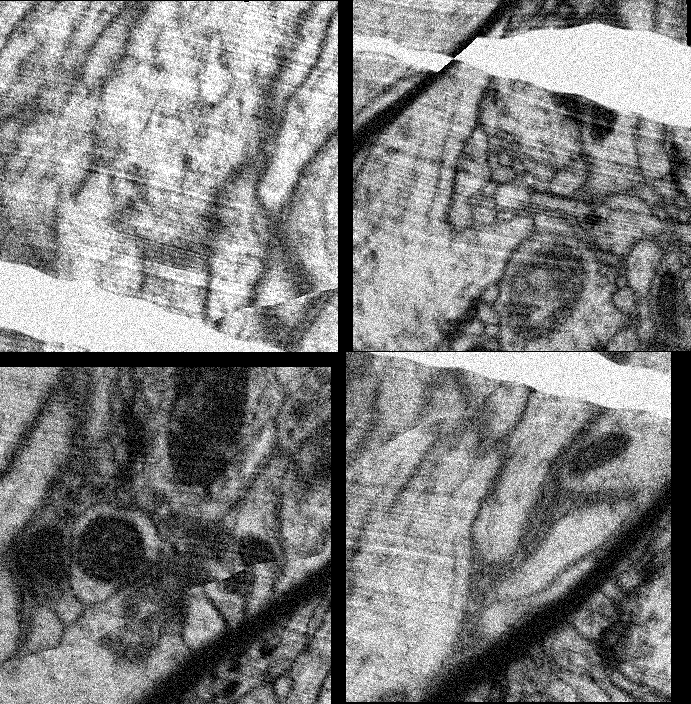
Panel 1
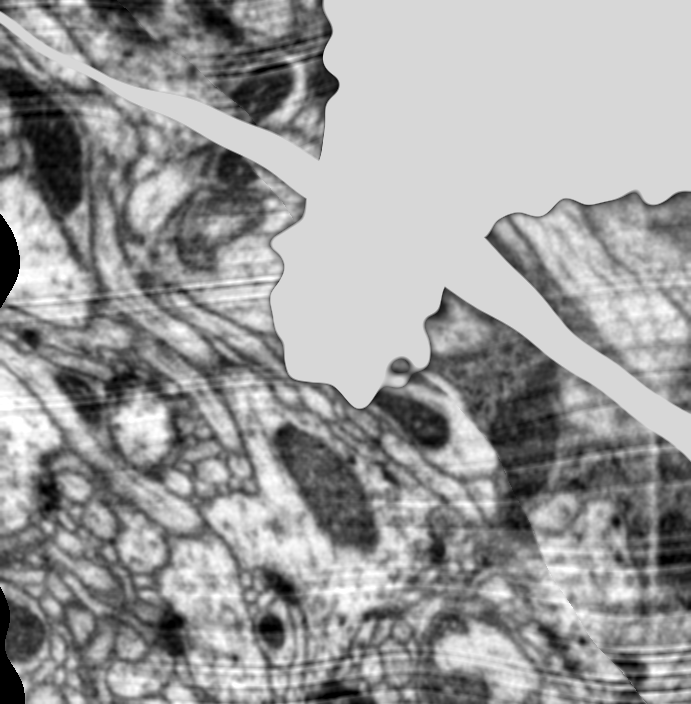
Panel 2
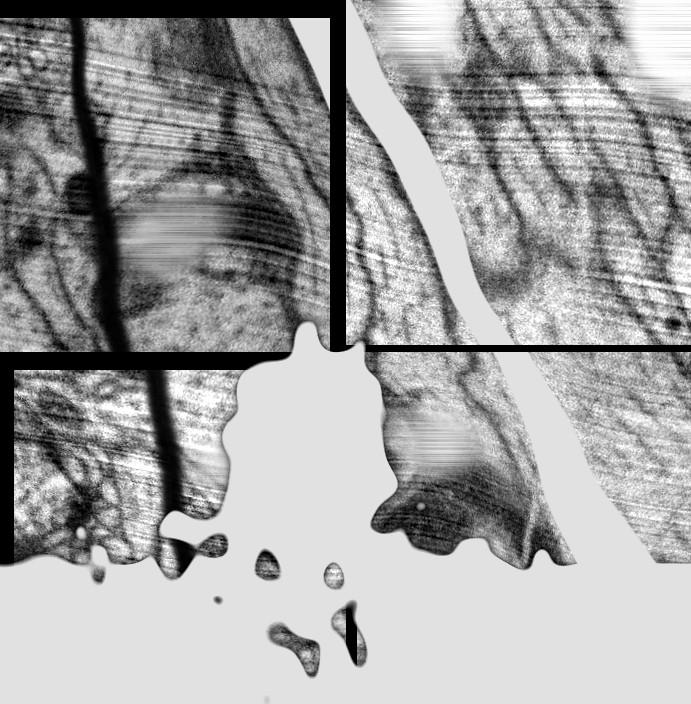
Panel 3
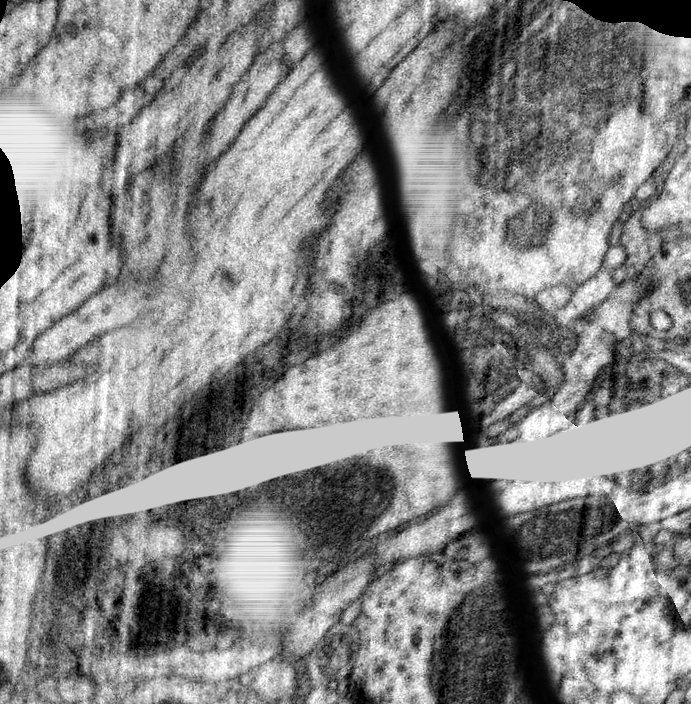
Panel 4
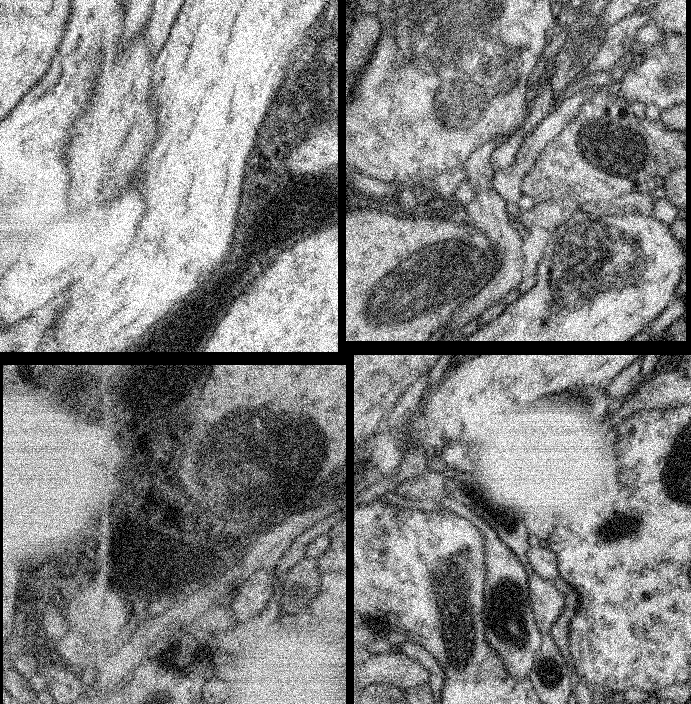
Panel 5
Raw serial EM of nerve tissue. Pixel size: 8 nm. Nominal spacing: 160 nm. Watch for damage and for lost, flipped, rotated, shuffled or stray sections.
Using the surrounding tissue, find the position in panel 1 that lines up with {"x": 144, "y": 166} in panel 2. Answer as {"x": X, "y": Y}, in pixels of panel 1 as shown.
{"x": 215, "y": 555}

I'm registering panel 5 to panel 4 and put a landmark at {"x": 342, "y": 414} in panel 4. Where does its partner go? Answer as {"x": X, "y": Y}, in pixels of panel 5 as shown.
{"x": 290, "y": 381}

